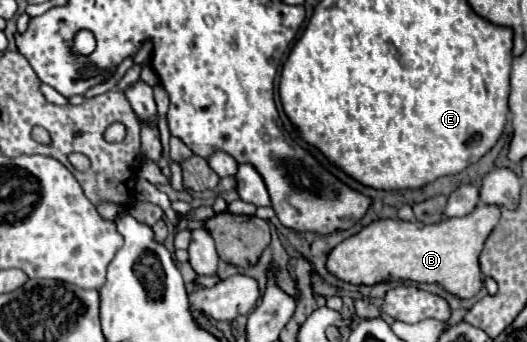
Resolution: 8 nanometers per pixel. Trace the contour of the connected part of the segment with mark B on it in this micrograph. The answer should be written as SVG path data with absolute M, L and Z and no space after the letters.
M477 204L467 216L447 218L435 224L377 220L335 246L327 258L327 270L351 284L373 286L389 280L437 282L451 294L473 298L483 288L479 254L497 222L499 206L489 204Z

